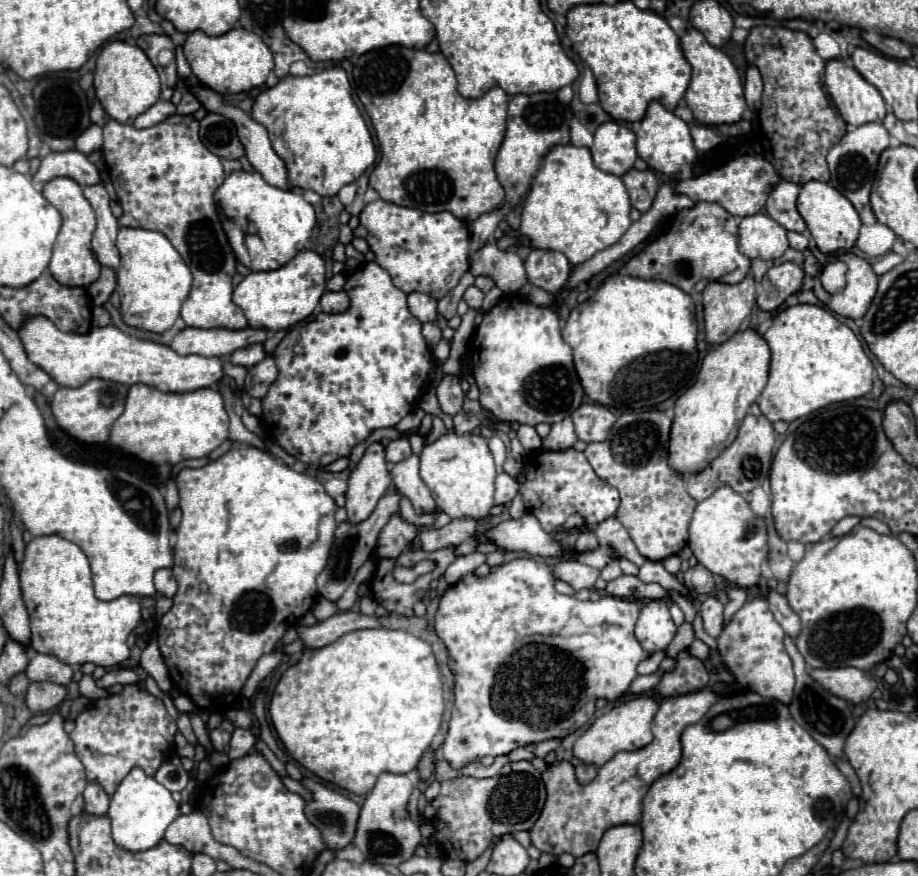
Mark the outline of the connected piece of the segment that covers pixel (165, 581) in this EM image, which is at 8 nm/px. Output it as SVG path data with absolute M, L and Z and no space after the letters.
M164 568L164 570L156 572L154 586L156 586L158 594L162 594L166 598L172 598L176 594L176 590L178 590L178 582L176 582L176 578L174 578L174 574L172 574L170 568Z

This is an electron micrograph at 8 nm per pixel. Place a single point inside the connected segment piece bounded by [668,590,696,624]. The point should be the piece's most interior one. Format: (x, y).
(689, 611)

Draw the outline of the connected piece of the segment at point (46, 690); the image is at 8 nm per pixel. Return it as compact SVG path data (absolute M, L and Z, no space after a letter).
M32 682L26 692L26 706L32 712L48 712L62 704L66 698L66 688L52 682Z

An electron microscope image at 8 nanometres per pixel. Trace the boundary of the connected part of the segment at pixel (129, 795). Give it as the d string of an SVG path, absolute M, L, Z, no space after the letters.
M132 768L130 774L120 782L116 794L110 798L108 818L112 822L112 838L120 848L130 852L150 850L164 838L166 828L178 818L178 814L178 804L174 802L170 792L154 778L146 776L144 770Z

